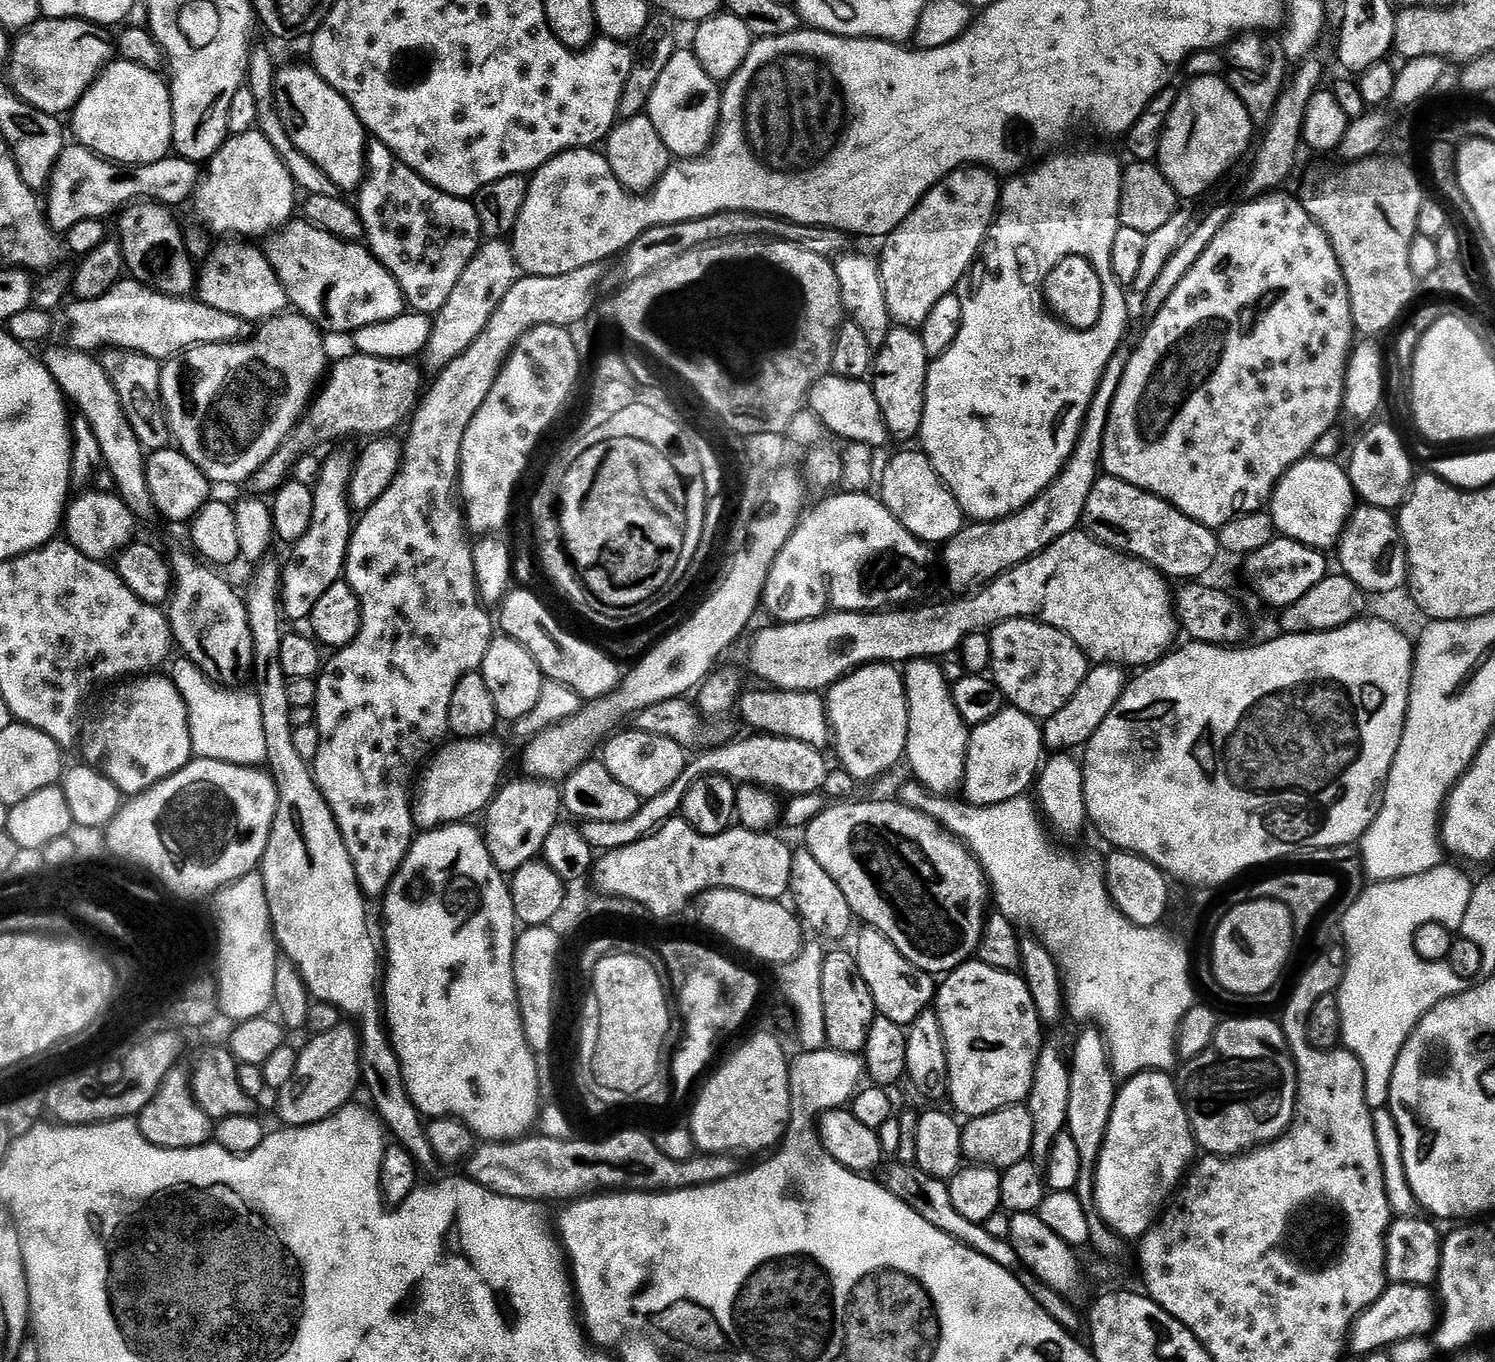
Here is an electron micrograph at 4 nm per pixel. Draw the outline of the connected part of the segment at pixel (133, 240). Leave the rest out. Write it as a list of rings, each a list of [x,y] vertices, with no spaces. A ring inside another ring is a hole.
[[[155,202],[129,206],[119,213],[118,239],[124,255],[124,267],[131,279],[167,296],[188,298],[197,287],[198,268],[195,263],[192,265],[192,256],[184,245],[184,236],[172,212],[171,207]]]

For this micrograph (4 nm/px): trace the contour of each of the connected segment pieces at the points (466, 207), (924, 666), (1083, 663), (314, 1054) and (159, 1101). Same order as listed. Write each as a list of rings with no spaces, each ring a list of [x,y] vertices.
[[[375,138],[366,144],[366,171],[363,183],[358,189],[358,211],[360,221],[364,224],[366,244],[376,261],[386,266],[402,290],[407,307],[416,314],[434,314],[446,306],[446,298],[450,298],[454,286],[458,286],[458,278],[462,278],[462,270],[480,248],[482,233],[476,205],[471,199],[462,196],[451,196],[427,184],[414,170],[407,168],[387,146]]]
[[[935,659],[910,660],[903,669],[904,689],[908,699],[908,750],[906,764],[912,767],[911,775],[930,792],[952,794],[964,782],[964,764],[970,728],[965,724],[954,698],[950,680],[944,677]]]
[[[1021,618],[1007,620],[991,629],[991,679],[1002,690],[1011,707],[1024,711],[1037,722],[1049,720],[1082,686],[1088,676],[1090,661],[1084,651],[1062,630],[1042,624],[1039,620]]]
[[[340,1023],[336,1029],[329,1033],[313,1035],[309,1044],[299,1049],[296,1058],[294,1074],[286,1082],[286,1086],[278,1089],[280,1096],[276,1100],[276,1112],[280,1115],[280,1124],[290,1128],[305,1128],[311,1124],[322,1122],[330,1118],[335,1112],[341,1111],[353,1099],[356,1084],[361,1083],[360,1078],[360,1038],[355,1027],[347,1028],[347,1023]]]
[[[180,1066],[172,1068],[170,1074],[166,1074],[166,1078],[162,1078],[162,1084],[158,1086],[158,1094],[154,1094],[152,1101],[138,1114],[140,1133],[151,1144],[157,1144],[163,1148],[200,1148],[203,1144],[209,1143],[214,1136],[214,1122],[204,1113],[202,1106],[196,1101],[189,1073],[183,1072],[182,1068]]]

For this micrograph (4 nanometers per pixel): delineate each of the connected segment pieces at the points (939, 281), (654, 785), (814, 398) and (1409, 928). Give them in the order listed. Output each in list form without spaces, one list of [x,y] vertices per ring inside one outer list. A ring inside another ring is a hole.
[[[968,166],[963,170],[957,170],[952,172],[948,177],[944,180],[938,181],[927,194],[920,199],[918,202],[918,206],[914,209],[913,212],[909,214],[908,217],[905,218],[904,221],[901,222],[897,228],[892,231],[883,241],[884,244],[884,254],[882,258],[880,257],[879,266],[880,266],[880,276],[882,286],[885,290],[885,298],[886,304],[889,306],[889,314],[891,319],[895,321],[897,325],[906,327],[906,328],[915,328],[919,329],[920,324],[922,322],[926,322],[926,317],[930,315],[930,310],[934,310],[934,306],[937,302],[941,300],[941,298],[946,298],[946,294],[950,294],[956,289],[959,289],[962,280],[961,278],[967,277],[969,275],[970,269],[977,263],[978,257],[981,255],[984,240],[988,237],[988,230],[992,227],[997,215],[998,209],[1000,207],[1000,193],[1002,191],[1002,184],[999,180],[997,173],[983,167],[983,166]],[[948,256],[953,256],[954,259],[960,260],[960,264],[956,264],[952,268],[952,272],[956,276],[964,276],[964,277],[956,277],[952,276],[948,280]]]
[[[629,730],[620,732],[604,748],[602,763],[626,790],[634,790],[642,798],[662,794],[674,782],[678,781],[683,770],[689,763],[689,757],[684,757],[685,745],[674,742],[670,738],[660,738],[658,734],[646,734]]]
[[[835,374],[826,375],[812,387],[807,407],[829,433],[832,431],[834,435],[841,436],[845,442],[864,444],[871,450],[878,450],[886,447],[890,441],[878,398],[867,379],[851,380]]]
[[[1442,862],[1426,874],[1414,874],[1397,880],[1382,880],[1369,883],[1369,888],[1353,902],[1344,916],[1343,947],[1348,949],[1348,965],[1342,978],[1338,995],[1342,1030],[1340,1039],[1343,1047],[1362,1062],[1366,1082],[1366,1102],[1369,1108],[1383,1108],[1390,1098],[1390,1082],[1394,1078],[1394,1066],[1402,1046],[1418,1026],[1418,1022],[1444,1000],[1455,995],[1457,978],[1447,962],[1426,962],[1418,958],[1414,950],[1414,934],[1422,926],[1439,920],[1441,922],[1464,922],[1470,906],[1474,880],[1464,872]]]

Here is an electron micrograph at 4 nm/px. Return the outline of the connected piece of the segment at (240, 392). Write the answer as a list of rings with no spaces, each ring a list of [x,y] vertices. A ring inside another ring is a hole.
[[[281,314],[261,323],[259,328],[260,333],[254,340],[249,339],[247,342],[235,344],[199,344],[181,352],[178,358],[167,361],[160,369],[160,400],[164,404],[164,414],[168,417],[168,431],[171,439],[174,441],[175,447],[179,448],[182,454],[186,454],[186,458],[190,458],[190,462],[194,462],[194,466],[198,466],[198,470],[202,470],[202,474],[206,474],[206,478],[213,485],[240,484],[243,480],[244,483],[251,481],[252,475],[284,445],[285,440],[293,435],[294,429],[297,427],[295,424],[299,420],[301,423],[302,417],[330,364],[328,352],[324,349],[323,338],[325,339],[325,337],[322,335],[321,329],[313,324],[307,316]]]

